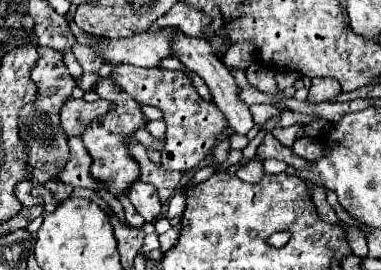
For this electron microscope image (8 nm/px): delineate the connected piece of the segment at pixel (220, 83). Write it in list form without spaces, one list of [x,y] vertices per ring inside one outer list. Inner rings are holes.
[[[174,34],[172,36],[172,56],[178,58],[184,66],[188,66],[190,70],[194,70],[210,88],[212,96],[214,96],[214,104],[224,112],[224,116],[228,118],[230,122],[230,128],[236,132],[236,134],[242,134],[242,136],[248,136],[248,132],[256,126],[254,124],[254,118],[250,114],[250,108],[248,104],[240,98],[240,88],[234,80],[234,76],[230,74],[230,70],[222,64],[220,58],[216,58],[212,54],[212,48],[208,46],[206,40],[202,38],[194,38],[194,36],[186,36],[186,34]]]

